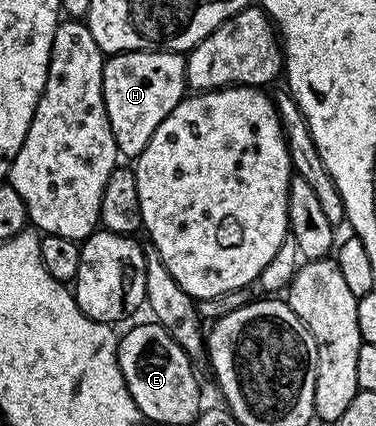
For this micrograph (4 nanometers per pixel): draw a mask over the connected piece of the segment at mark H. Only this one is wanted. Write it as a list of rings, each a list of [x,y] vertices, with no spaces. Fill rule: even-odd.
[[[142,51],[106,56],[103,99],[118,154],[122,158],[137,158],[147,147],[151,135],[155,135],[155,127],[167,119],[169,112],[181,102],[186,93],[185,57],[180,53]]]

